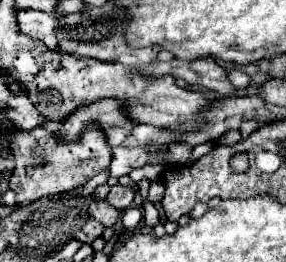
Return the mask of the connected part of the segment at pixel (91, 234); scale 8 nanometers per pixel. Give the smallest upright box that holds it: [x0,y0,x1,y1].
[77,219,105,243]

